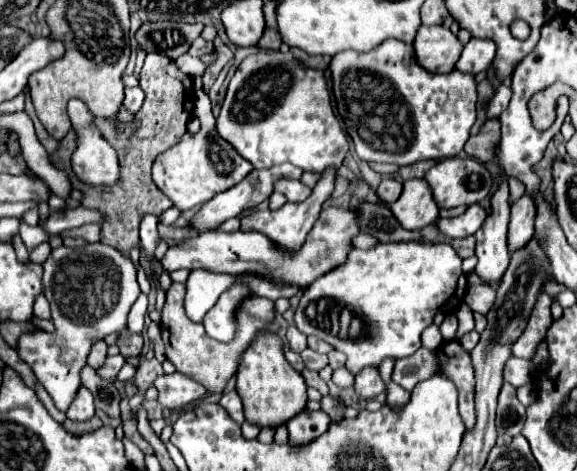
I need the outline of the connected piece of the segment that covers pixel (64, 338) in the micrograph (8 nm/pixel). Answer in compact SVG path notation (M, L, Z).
M100 242L94 246L88 244L82 248L60 246L60 248L52 250L52 254L48 256L48 260L42 266L44 266L44 276L42 276L44 294L50 302L56 330L54 332L38 330L38 332L22 334L18 338L18 354L22 360L26 360L30 364L36 378L42 382L42 386L54 400L56 408L64 412L68 408L68 404L72 402L72 396L76 396L76 388L80 388L80 368L86 364L90 346L96 340L106 338L108 334L120 332L126 326L126 316L128 316L134 300L138 298L140 288L136 282L136 268L134 268L132 260L128 256L116 252L110 246L100 246Z

